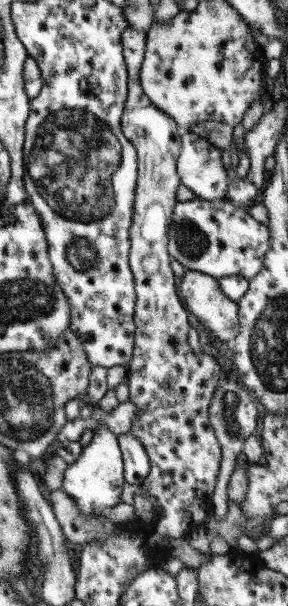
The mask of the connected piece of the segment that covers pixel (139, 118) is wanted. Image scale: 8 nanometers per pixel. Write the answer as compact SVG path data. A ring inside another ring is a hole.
M127 26L121 33L121 48L127 69L127 97L123 104L120 128L122 136L134 146L137 156L137 177L130 229L128 229L130 247L127 259L135 291L133 309L135 328L131 360L126 366L128 368L128 400L137 407L139 413L128 432L141 441L149 459L148 475L140 484L148 491L148 495L156 498L159 507L156 517L150 523L154 524L154 533L164 533L164 535L142 537L144 543L152 547L160 541L167 543L169 539L187 537L188 533L201 528L203 521L210 515L210 498L216 485L221 451L213 427L210 425L207 409L223 371L212 356L197 355L186 343L186 334L192 327L191 319L176 295L173 273L169 266L171 257L167 252L166 233L173 207L177 203L176 187L180 185L175 164L179 154L182 131L170 117L152 105L142 92L139 71L145 52L145 33Z

